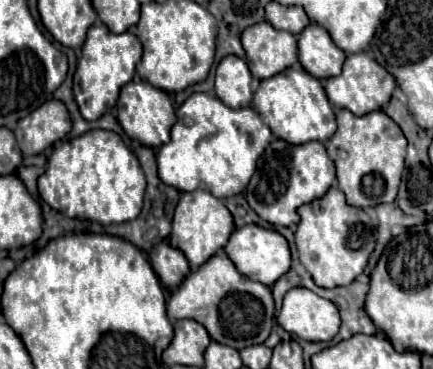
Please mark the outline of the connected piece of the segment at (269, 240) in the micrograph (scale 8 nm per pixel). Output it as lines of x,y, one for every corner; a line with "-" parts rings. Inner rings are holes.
245,225
241,229
235,229
225,245
225,253
229,255
229,259
233,259
237,271
241,271
245,277
257,279
259,283
265,283
265,285
273,285
291,267
287,239
281,233
277,233
275,229
265,229
259,225

